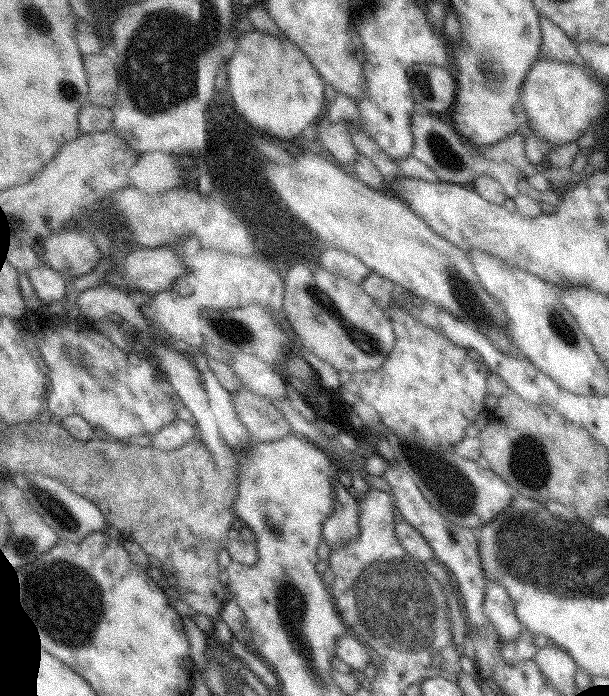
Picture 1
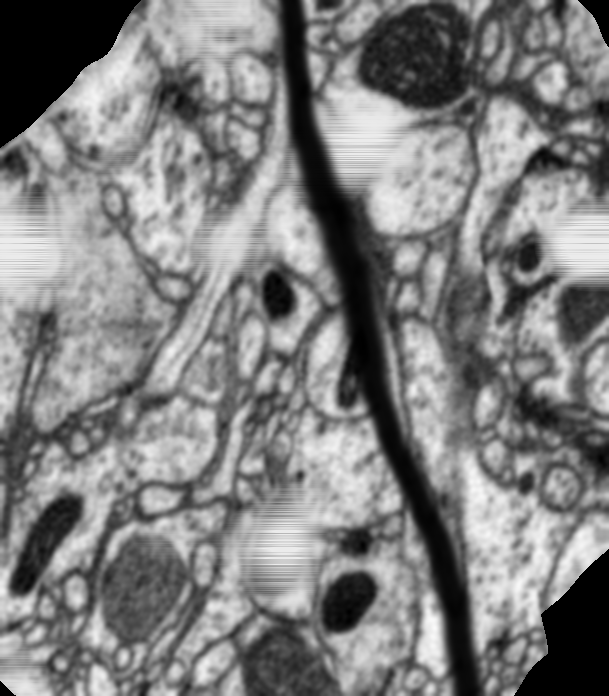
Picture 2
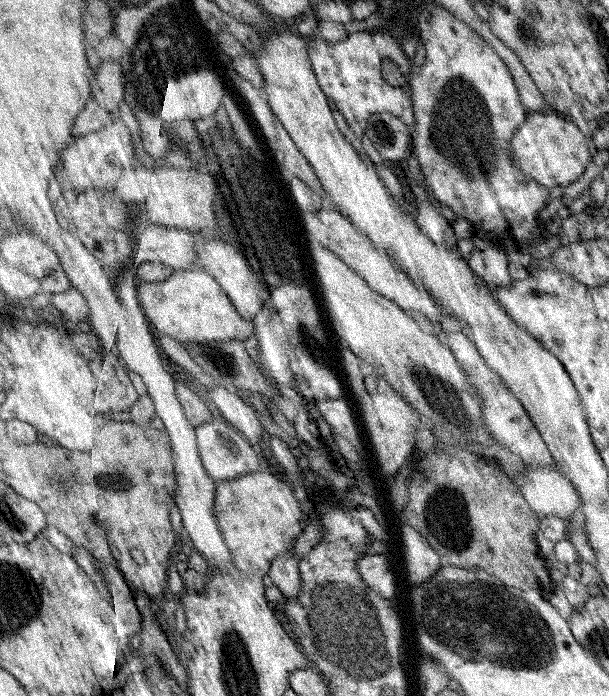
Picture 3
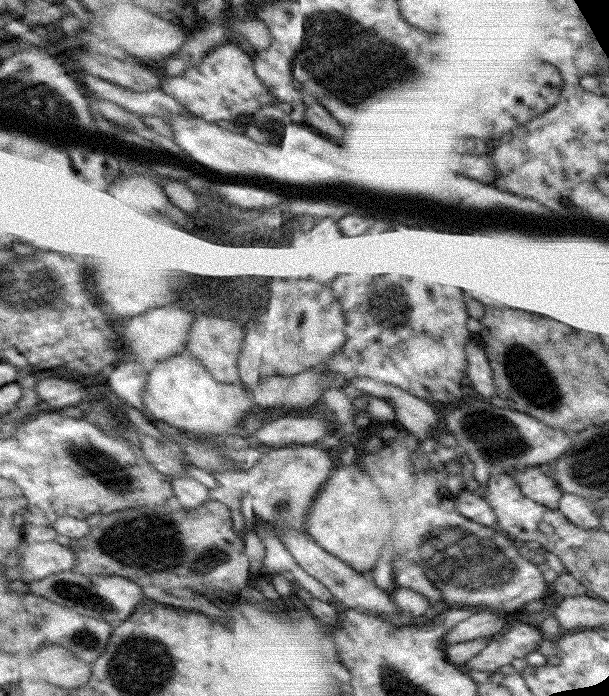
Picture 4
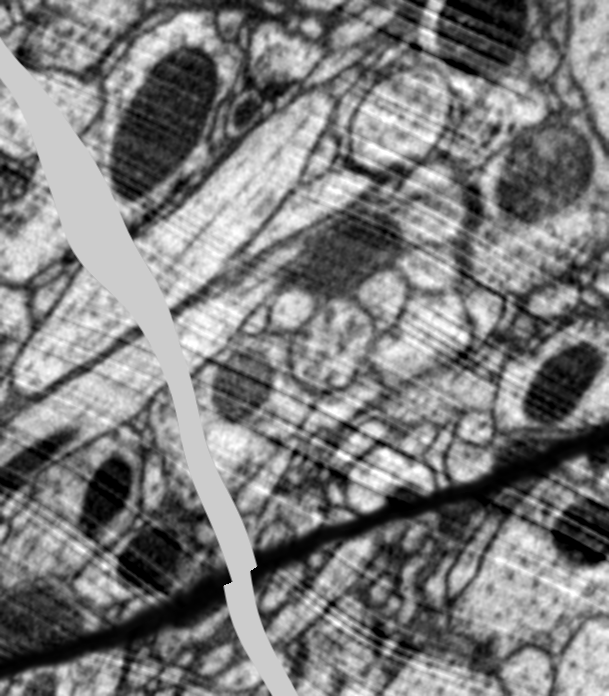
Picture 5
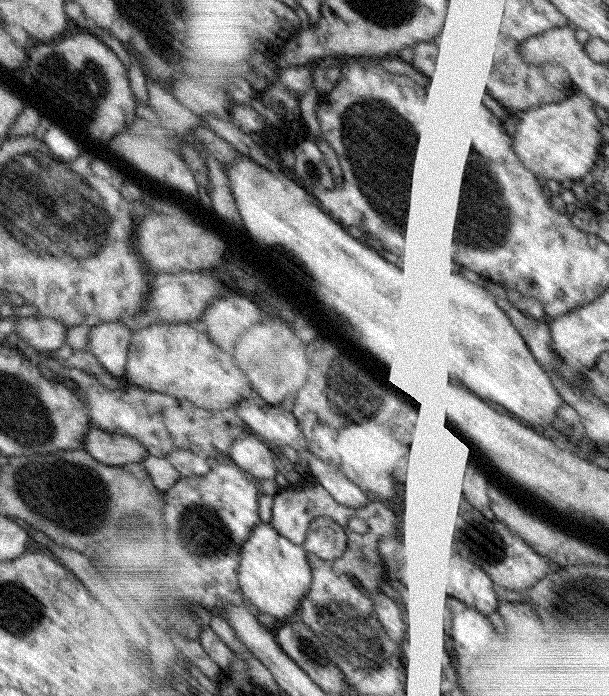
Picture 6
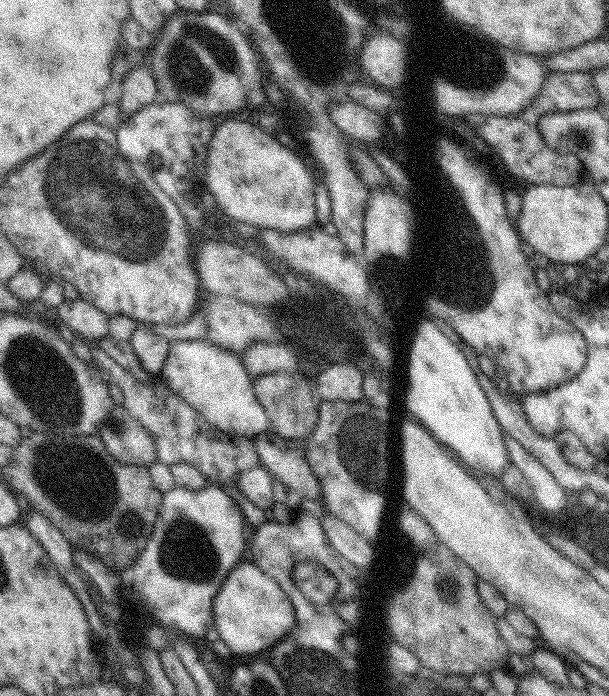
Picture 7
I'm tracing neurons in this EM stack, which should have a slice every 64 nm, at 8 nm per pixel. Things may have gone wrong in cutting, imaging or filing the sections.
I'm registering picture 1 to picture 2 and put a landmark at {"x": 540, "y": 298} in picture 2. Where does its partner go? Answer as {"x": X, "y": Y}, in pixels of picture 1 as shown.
{"x": 461, "y": 104}

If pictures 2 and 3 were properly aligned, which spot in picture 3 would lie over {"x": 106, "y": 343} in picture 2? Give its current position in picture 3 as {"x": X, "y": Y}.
{"x": 131, "y": 491}

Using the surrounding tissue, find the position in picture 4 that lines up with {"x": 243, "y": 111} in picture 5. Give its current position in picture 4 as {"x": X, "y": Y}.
{"x": 278, "y": 124}

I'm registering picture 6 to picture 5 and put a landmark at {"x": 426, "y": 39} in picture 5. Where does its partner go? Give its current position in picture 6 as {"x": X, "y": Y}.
{"x": 120, "y": 104}

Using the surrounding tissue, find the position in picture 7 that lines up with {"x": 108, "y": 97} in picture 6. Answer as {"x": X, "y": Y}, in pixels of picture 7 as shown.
{"x": 232, "y": 80}

